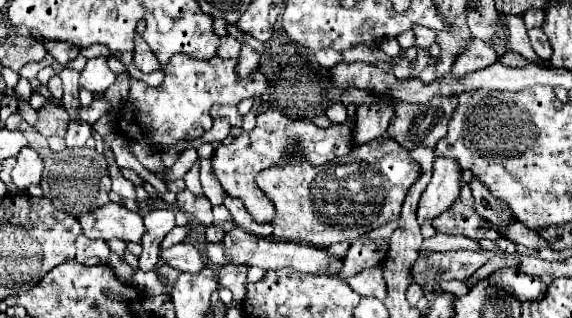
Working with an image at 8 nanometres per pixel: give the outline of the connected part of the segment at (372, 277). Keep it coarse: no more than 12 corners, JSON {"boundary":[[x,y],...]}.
{"boundary":[[378,267],[348,279],[360,295],[384,301],[386,281]]}

